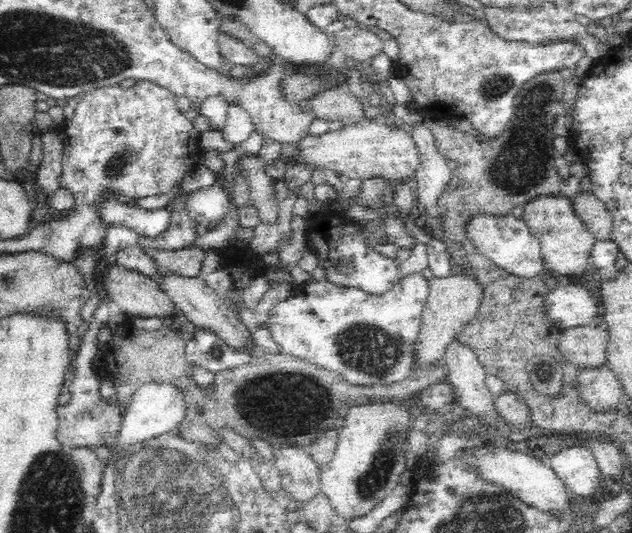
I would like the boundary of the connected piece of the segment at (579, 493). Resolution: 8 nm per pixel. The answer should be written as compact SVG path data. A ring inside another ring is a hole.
M586 444L553 452L553 470L573 496L591 498L600 486L600 468Z

